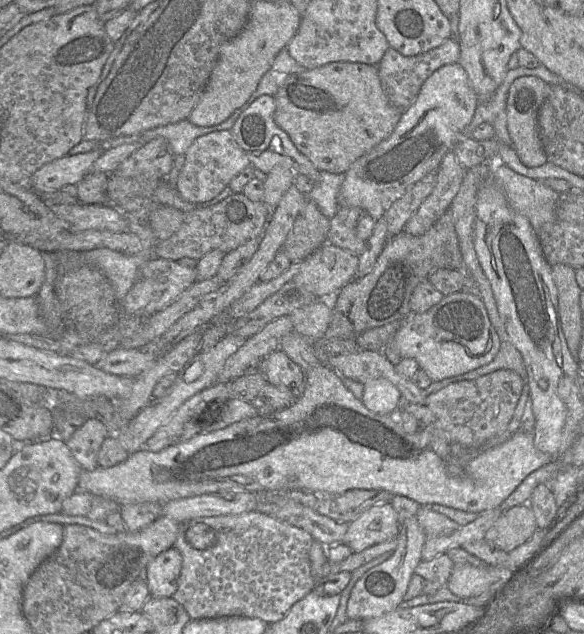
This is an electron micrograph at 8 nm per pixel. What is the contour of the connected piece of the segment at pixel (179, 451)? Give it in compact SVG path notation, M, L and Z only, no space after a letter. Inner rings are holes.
M293 330L284 336L280 342L280 350L282 350L288 357L290 357L301 368L305 376L305 389L303 394L291 406L274 412L265 416L256 416L254 418L244 419L239 422L228 425L227 427L212 431L209 433L202 433L196 435L192 439L169 446L161 451L152 452L146 449L141 449L135 453L129 454L126 461L115 465L110 468L102 468L97 466L92 471L82 470L77 485L77 490L62 503L61 513L70 516L87 516L91 509L91 500L94 495L102 496L113 500L119 506L125 504L141 503L141 502L157 502L164 504L166 502L188 498L192 496L216 493L219 491L247 491L247 492L261 492L261 491L308 491L319 493L321 495L340 495L351 489L365 489L386 491L392 495L400 495L407 497L419 505L432 505L438 503L444 506L452 507L467 512L474 512L481 514L487 510L499 508L501 503L516 489L516 487L532 472L543 467L549 463L552 458L538 450L534 445L532 433L525 433L517 431L507 441L487 449L479 453L476 457L469 460L464 464L464 473L459 476L451 476L446 470L446 465L443 459L434 451L428 437L422 435L422 430L415 433L406 432L402 425L396 421L394 415L381 415L368 410L353 394L346 388L342 382L340 375L330 367L321 363L314 354L314 347L311 345L310 340L300 335L297 331Z

